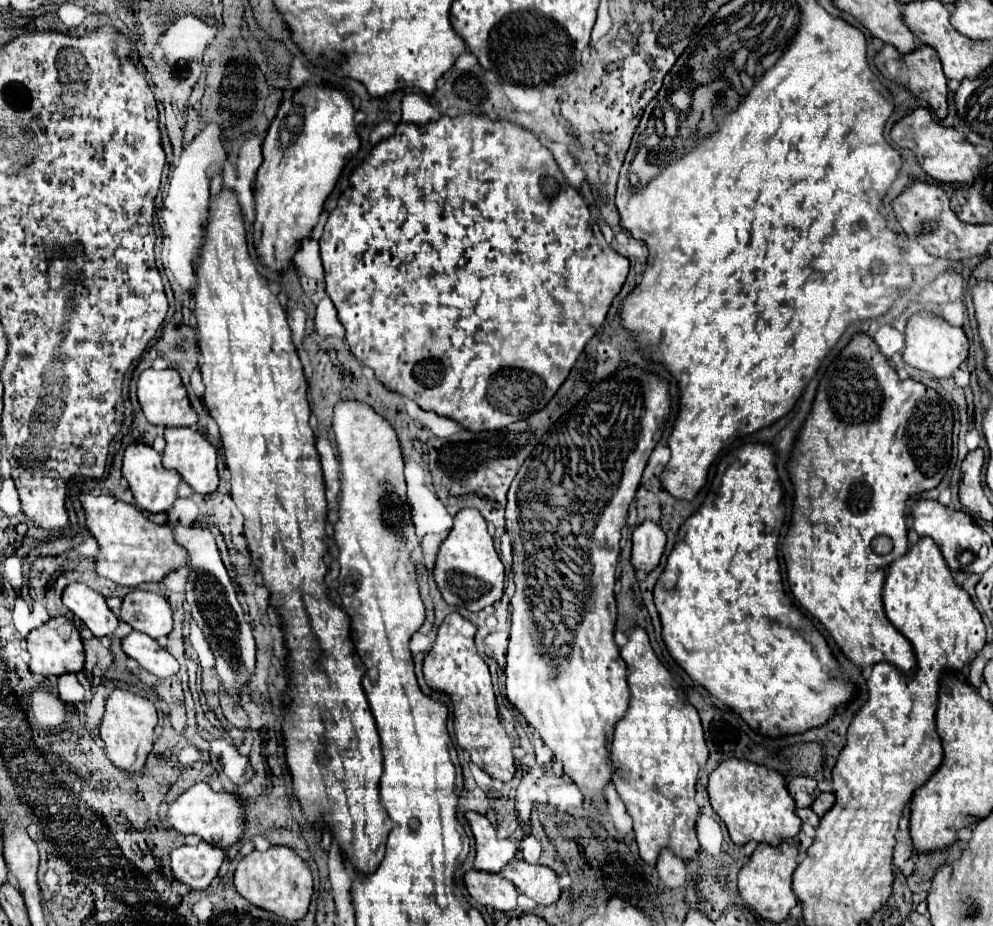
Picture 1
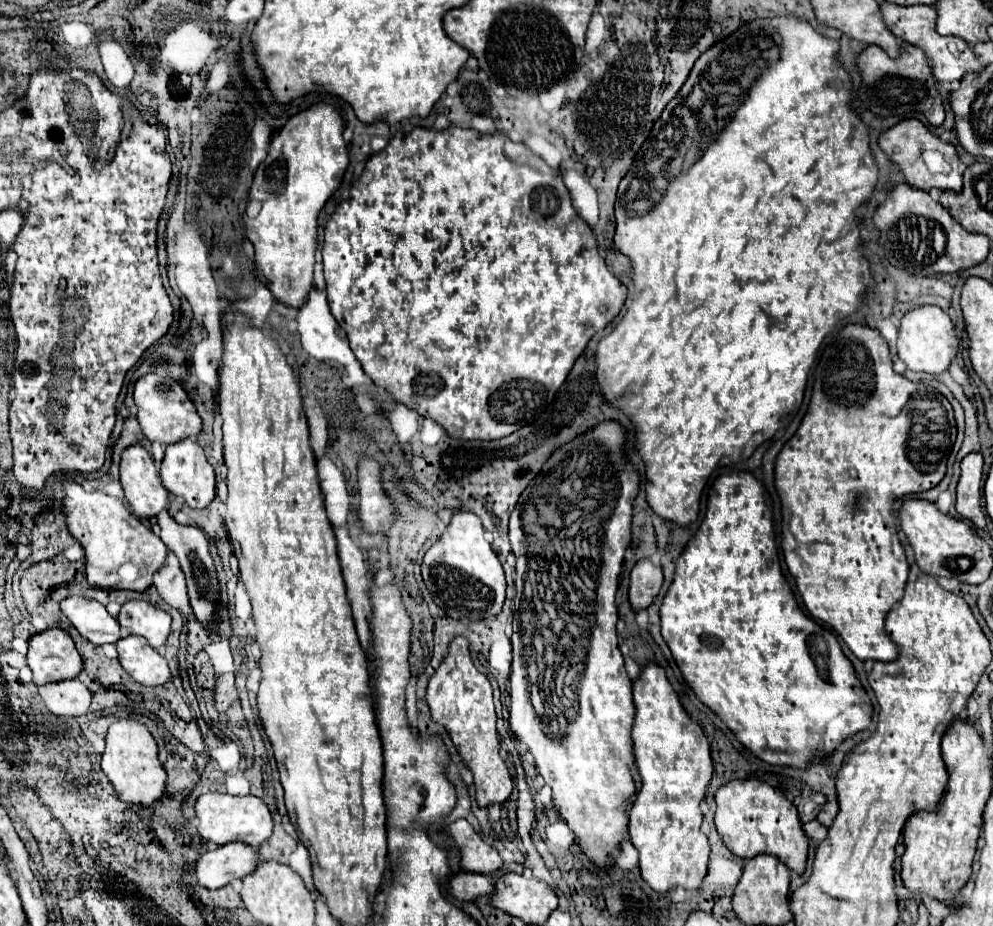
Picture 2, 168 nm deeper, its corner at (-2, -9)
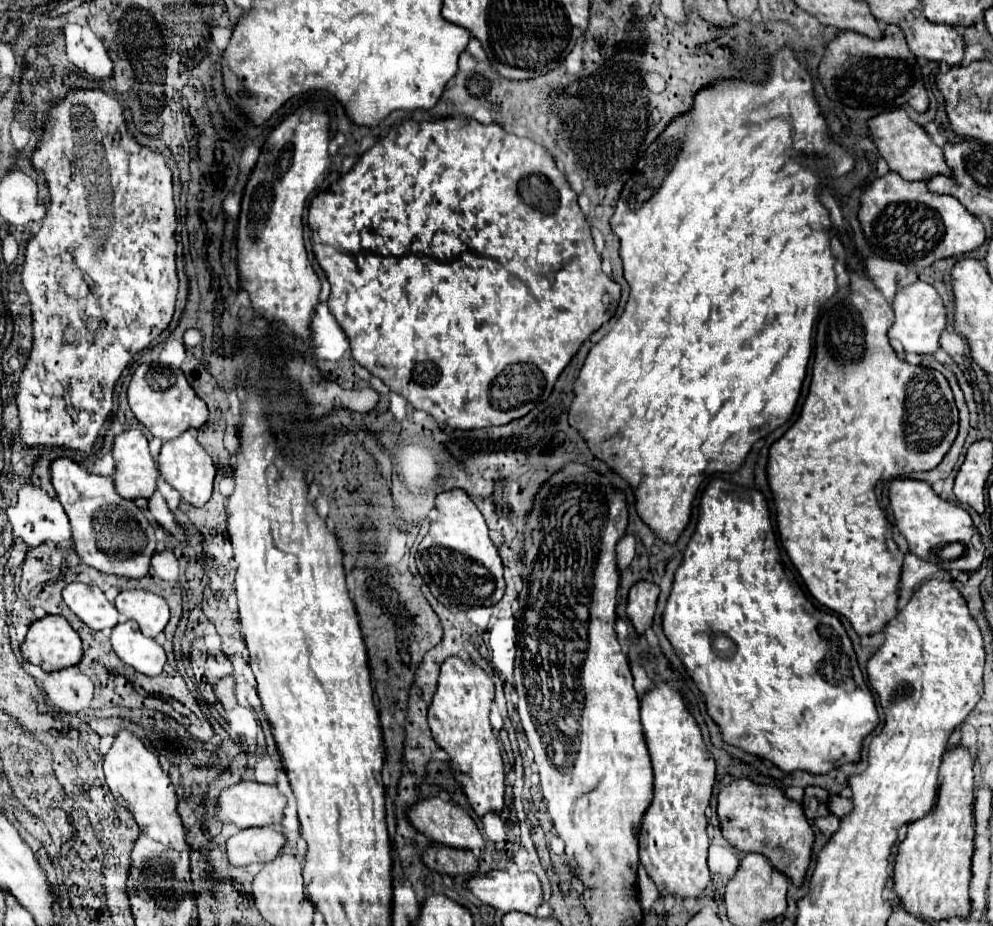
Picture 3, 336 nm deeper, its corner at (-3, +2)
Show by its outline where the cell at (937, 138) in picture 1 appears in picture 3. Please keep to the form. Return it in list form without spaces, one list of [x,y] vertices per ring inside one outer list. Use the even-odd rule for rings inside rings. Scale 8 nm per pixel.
[[[902,108],[892,112],[882,112],[870,118],[868,128],[870,128],[870,138],[876,146],[876,152],[888,162],[890,170],[898,172],[904,180],[928,180],[936,174],[950,176],[950,166],[946,166],[944,162],[942,148],[930,142],[924,128],[912,122]]]

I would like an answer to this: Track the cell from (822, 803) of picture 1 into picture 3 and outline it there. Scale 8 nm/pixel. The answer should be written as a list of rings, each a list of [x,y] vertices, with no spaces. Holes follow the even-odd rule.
[[[830,796],[830,802],[828,802],[828,808],[832,814],[836,814],[838,818],[844,818],[852,812],[852,800],[844,798],[844,796]]]

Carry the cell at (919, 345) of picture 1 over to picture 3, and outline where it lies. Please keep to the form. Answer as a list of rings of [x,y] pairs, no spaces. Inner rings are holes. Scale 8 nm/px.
[[[918,280],[914,284],[900,288],[892,300],[892,310],[894,310],[894,324],[888,330],[890,340],[898,340],[906,352],[916,354],[932,354],[940,348],[938,338],[946,326],[946,310],[934,286]]]

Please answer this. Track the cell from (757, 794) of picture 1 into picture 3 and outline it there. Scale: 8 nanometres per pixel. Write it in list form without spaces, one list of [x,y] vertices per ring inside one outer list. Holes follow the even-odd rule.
[[[750,780],[732,782],[718,794],[718,820],[722,836],[740,852],[758,852],[768,858],[774,870],[800,886],[810,866],[814,832],[800,804],[788,800],[778,788],[758,786]]]

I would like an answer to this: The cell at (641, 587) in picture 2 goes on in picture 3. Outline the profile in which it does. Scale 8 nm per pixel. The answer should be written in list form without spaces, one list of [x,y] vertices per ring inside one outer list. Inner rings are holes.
[[[636,582],[630,588],[630,596],[628,596],[628,608],[626,608],[626,616],[630,618],[636,634],[644,634],[654,620],[654,612],[656,612],[656,600],[658,600],[660,588],[654,582]]]

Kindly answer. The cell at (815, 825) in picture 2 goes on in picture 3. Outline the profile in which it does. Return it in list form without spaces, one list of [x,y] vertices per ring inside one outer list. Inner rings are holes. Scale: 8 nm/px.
[[[830,814],[830,816],[826,816],[826,818],[818,818],[816,822],[814,822],[818,828],[820,828],[820,832],[826,836],[826,840],[840,828],[840,818],[838,816],[834,816],[834,814]]]

